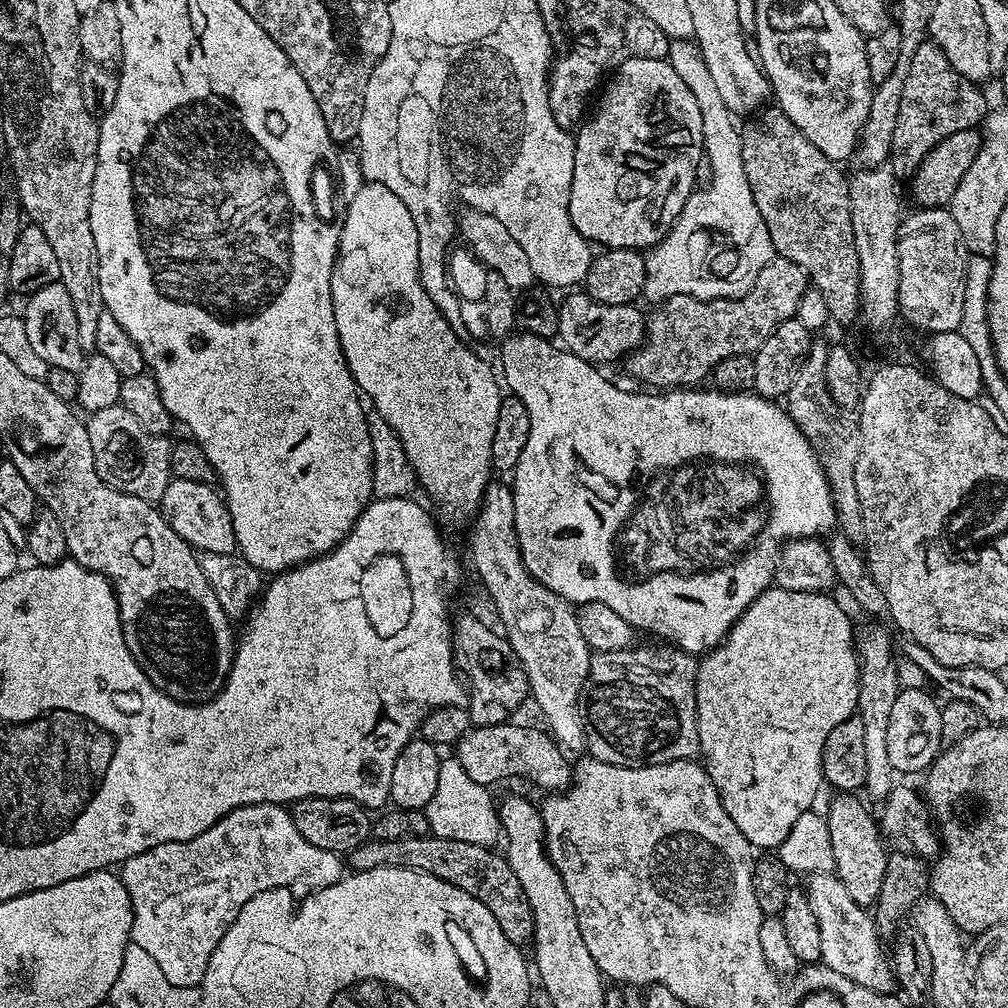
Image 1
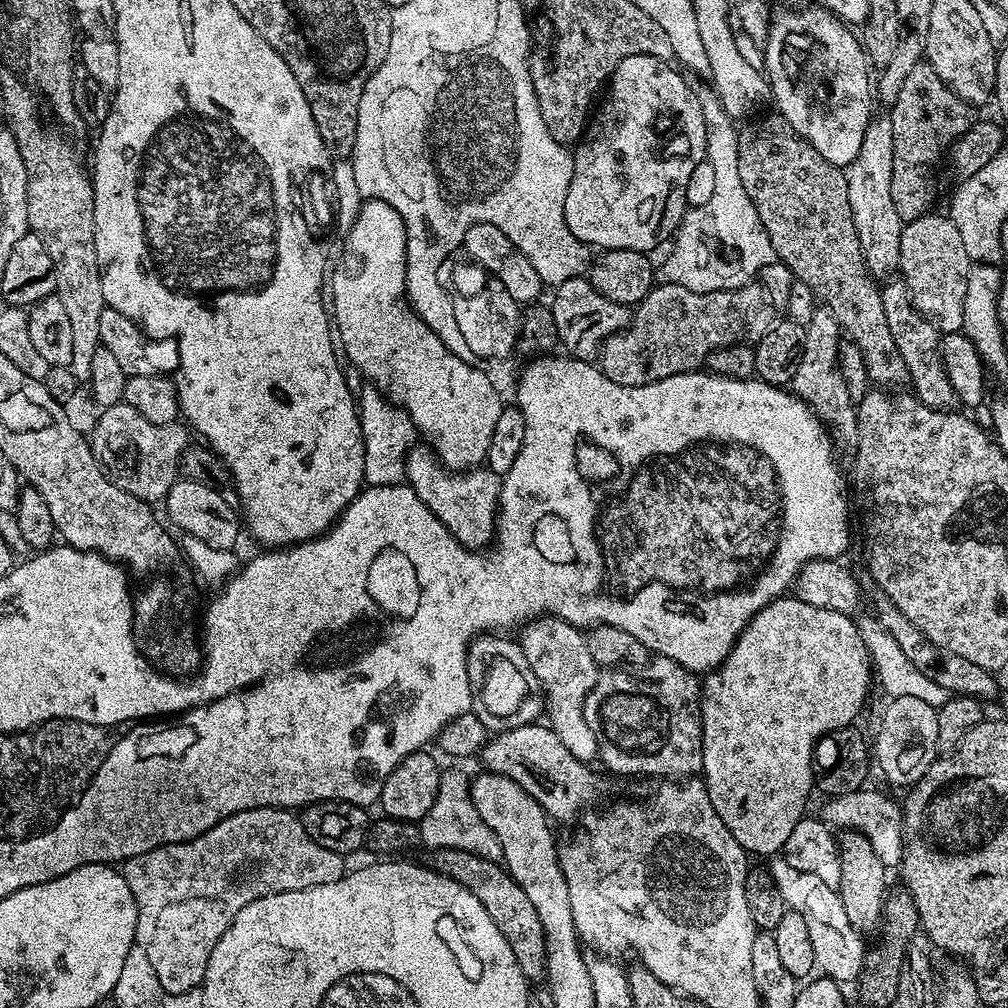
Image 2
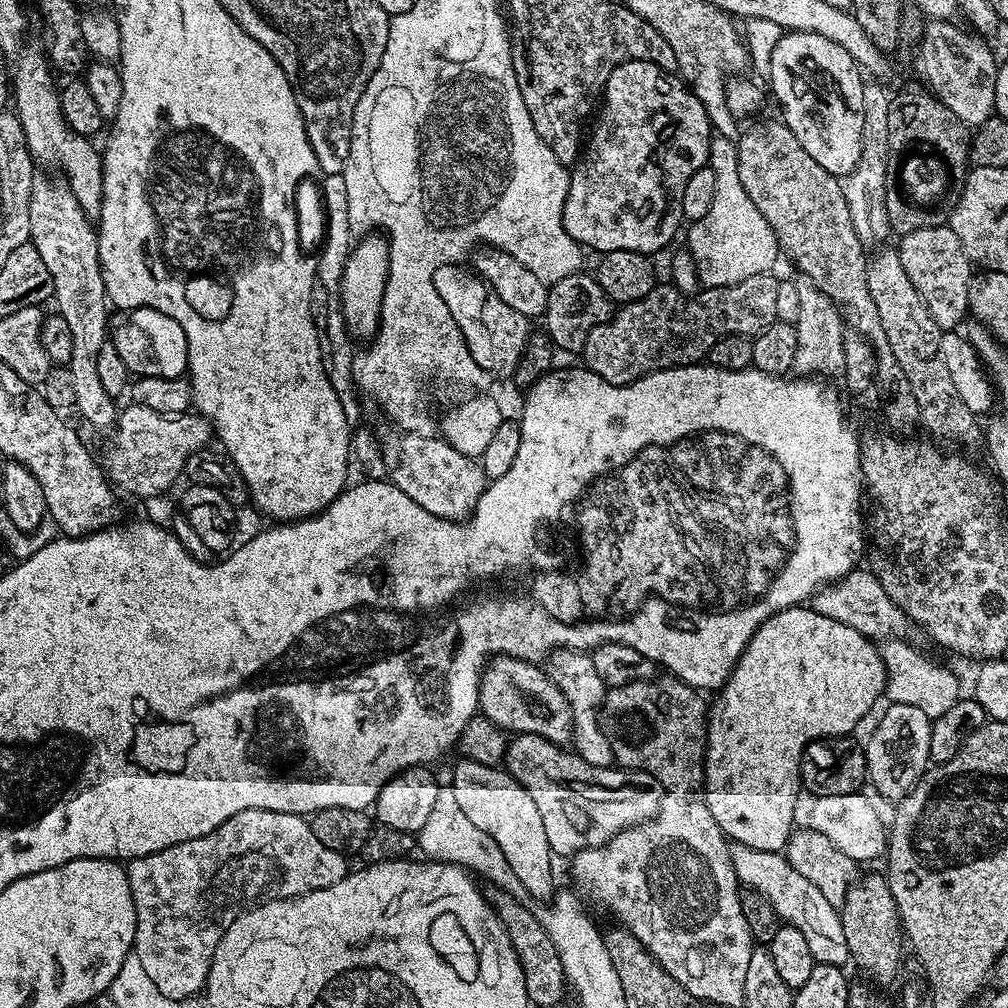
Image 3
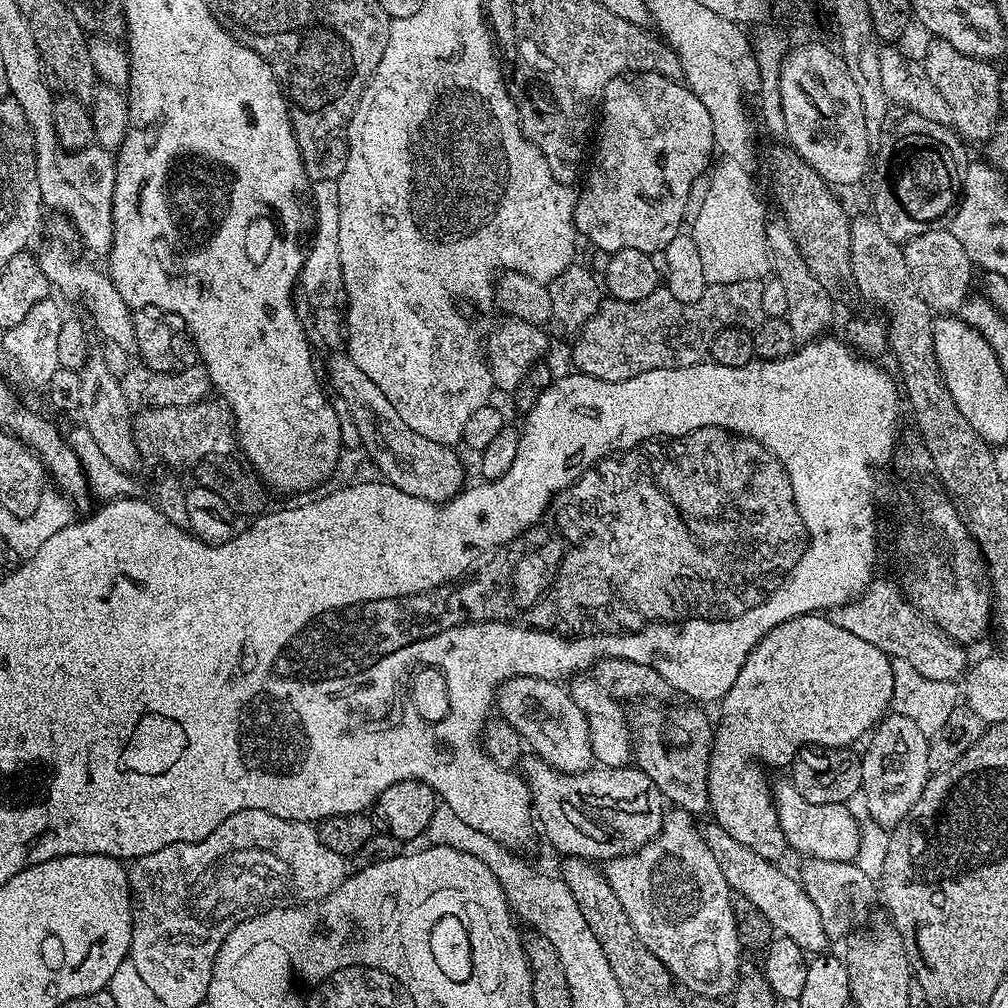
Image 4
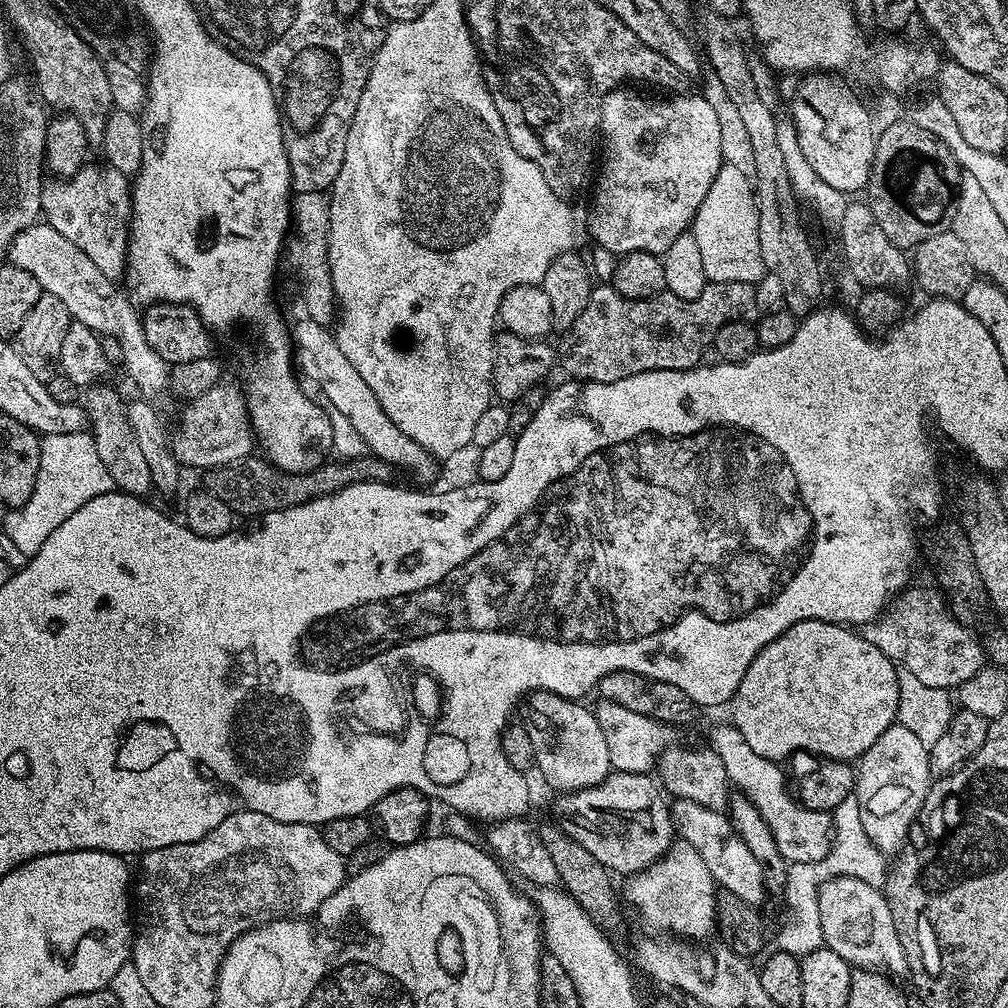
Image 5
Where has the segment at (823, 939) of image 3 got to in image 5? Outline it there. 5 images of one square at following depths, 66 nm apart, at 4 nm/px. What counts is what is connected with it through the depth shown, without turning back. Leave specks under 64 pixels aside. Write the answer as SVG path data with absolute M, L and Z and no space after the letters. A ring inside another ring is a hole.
M673 799L670 811L679 839L685 840L690 846L694 846L694 850L698 850L702 862L706 862L706 868L710 870L717 885L723 891L738 894L738 898L742 898L742 902L750 902L757 906L763 905L766 887L762 866L758 864L758 858L754 858L754 854L750 854L750 846L746 846L746 842L742 842L731 819L723 812L706 810L702 806L698 806L698 802L689 800Z

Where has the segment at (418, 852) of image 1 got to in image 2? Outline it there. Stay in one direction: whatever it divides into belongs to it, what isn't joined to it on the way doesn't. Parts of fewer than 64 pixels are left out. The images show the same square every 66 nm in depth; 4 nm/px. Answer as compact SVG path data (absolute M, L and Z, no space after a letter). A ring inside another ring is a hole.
M449 848L435 849L435 871L442 873L446 878L466 886L482 906L494 918L494 926L502 930L502 938L510 942L510 950L514 950L514 958L518 962L518 970L529 982L543 981L546 977L546 934L542 930L542 922L534 911L530 898L518 882L514 882L503 863L495 859L487 860L478 854L470 854L466 850L450 850Z

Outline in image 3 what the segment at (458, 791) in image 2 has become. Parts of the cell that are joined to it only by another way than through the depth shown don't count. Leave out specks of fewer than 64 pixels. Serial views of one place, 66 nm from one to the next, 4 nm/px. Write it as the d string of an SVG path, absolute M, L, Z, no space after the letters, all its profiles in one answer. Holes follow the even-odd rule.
M441 787L438 799L434 801L434 811L426 821L426 826L418 833L418 848L425 857L441 864L458 864L469 873L486 876L493 887L513 894L521 891L518 874L510 870L510 862L506 862L506 854L502 854L498 842L486 834L486 830L478 830L470 818L466 818L462 806L458 806L458 798L454 798L451 787Z

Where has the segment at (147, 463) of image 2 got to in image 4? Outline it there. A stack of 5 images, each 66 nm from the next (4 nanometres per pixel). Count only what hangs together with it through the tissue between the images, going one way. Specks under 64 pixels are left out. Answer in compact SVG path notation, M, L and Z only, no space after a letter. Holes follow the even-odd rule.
M205 398L194 406L181 408L148 406L143 410L145 412L135 413L134 416L135 435L143 443L145 440L152 447L153 454L158 459L165 460L172 468L188 470L203 460L228 458L237 447L236 426L232 414L219 399Z

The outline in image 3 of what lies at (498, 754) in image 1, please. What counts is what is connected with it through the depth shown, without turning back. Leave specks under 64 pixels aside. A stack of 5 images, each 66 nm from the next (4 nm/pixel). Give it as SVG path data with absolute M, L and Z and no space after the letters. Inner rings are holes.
M538 734L513 735L508 742L503 767L507 775L514 777L528 791L530 798L534 798L534 806L538 806L538 814L542 814L548 841L557 857L571 858L577 852L610 842L610 838L622 830L645 824L660 813L660 806L666 799L664 787L649 772L633 772L619 766L590 766L590 762L577 756L575 751L539 737Z

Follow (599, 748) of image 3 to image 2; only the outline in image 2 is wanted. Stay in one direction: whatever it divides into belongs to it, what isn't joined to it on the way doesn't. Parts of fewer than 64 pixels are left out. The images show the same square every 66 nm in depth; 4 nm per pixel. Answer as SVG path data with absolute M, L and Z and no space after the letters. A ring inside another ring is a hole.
M545 614L523 625L520 634L518 643L530 669L537 676L539 691L546 705L547 723L558 734L558 738L562 738L562 746L566 746L574 758L585 762L595 761L600 751L594 730L590 730L590 722L586 722L584 717L584 699L596 685L598 669L594 658L590 658L585 633L556 616Z

